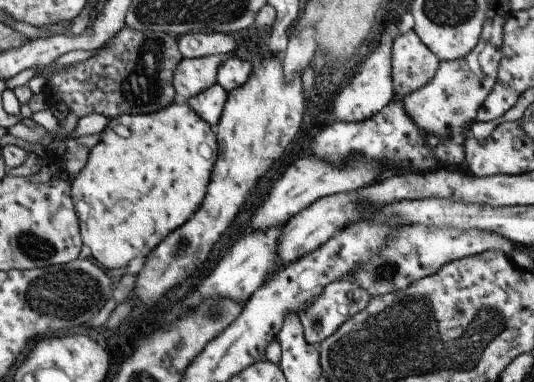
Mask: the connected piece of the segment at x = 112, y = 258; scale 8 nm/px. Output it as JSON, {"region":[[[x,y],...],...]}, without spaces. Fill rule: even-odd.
{"region":[[[170,103],[166,108],[145,115],[120,115],[110,119],[99,134],[100,140],[88,153],[84,166],[72,178],[69,195],[79,220],[82,244],[90,249],[93,260],[104,269],[122,268],[132,258],[144,258],[172,230],[192,216],[200,206],[217,146],[214,129],[187,104]],[[116,128],[128,128],[128,136],[116,134]]]}

